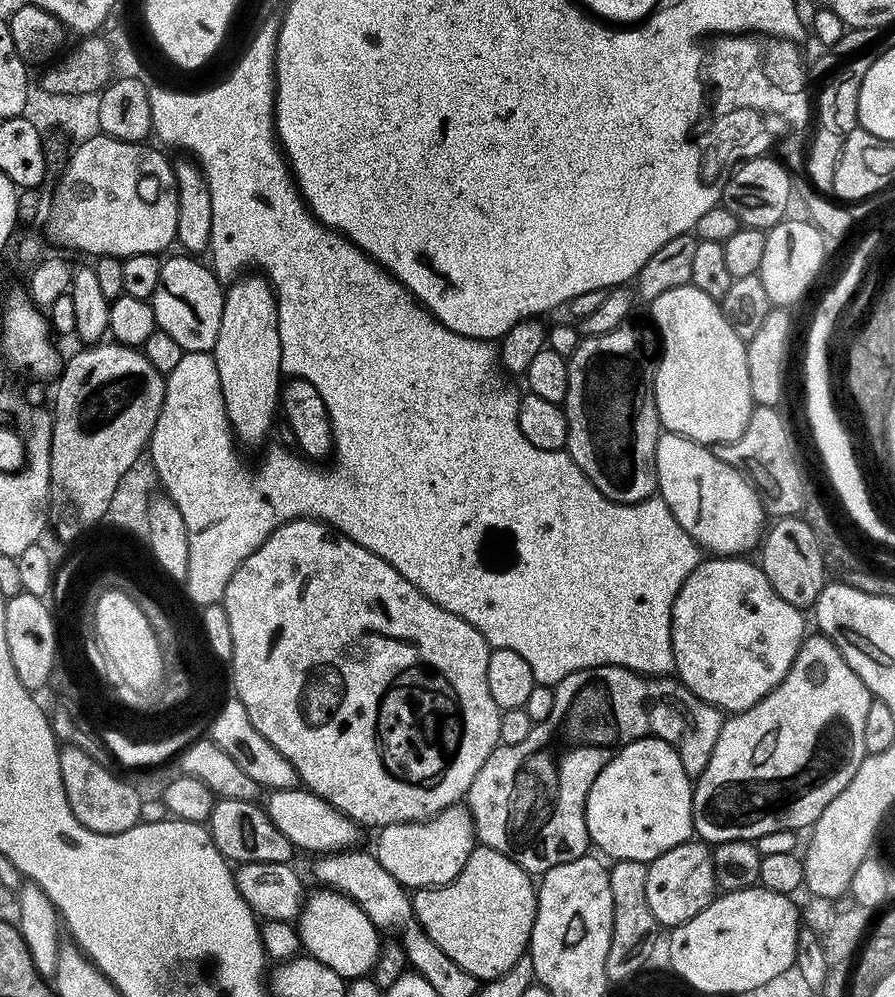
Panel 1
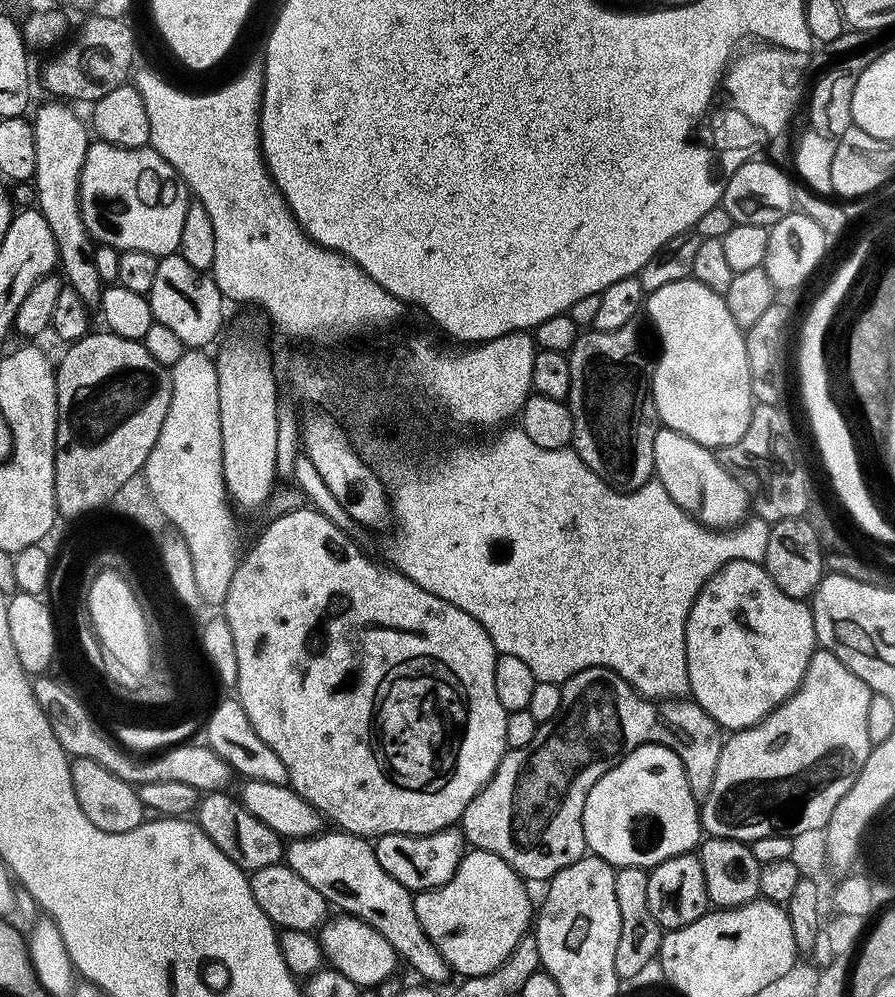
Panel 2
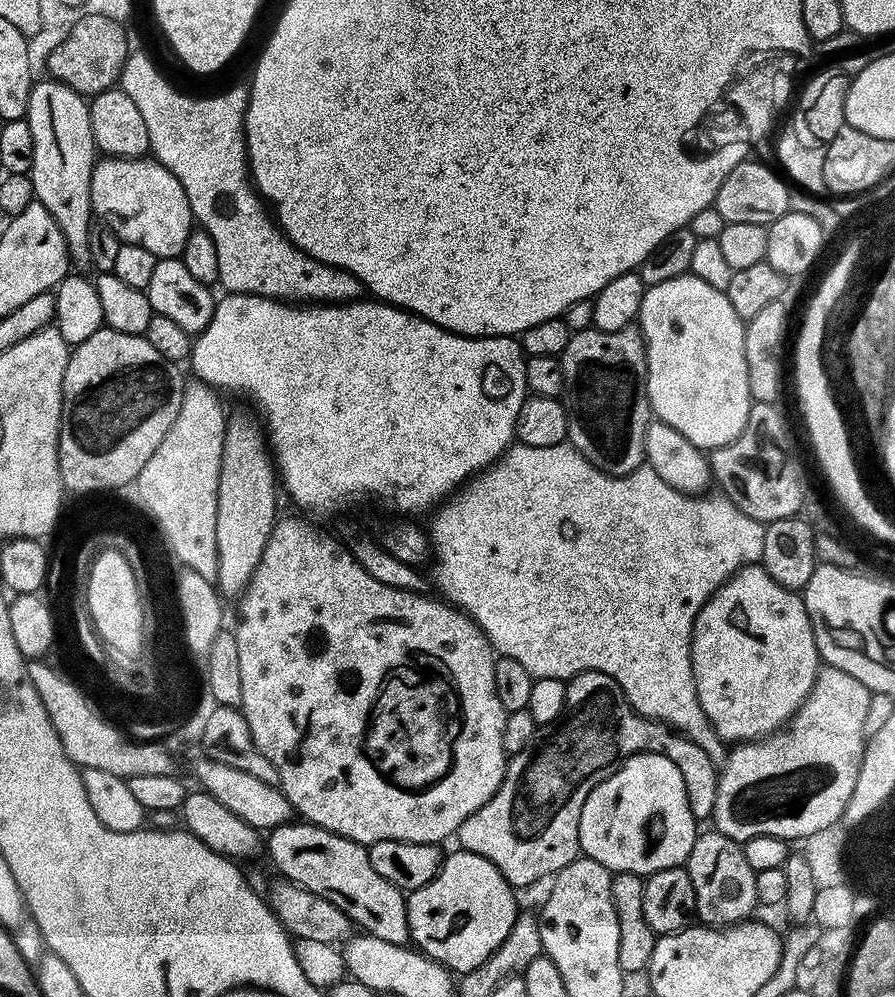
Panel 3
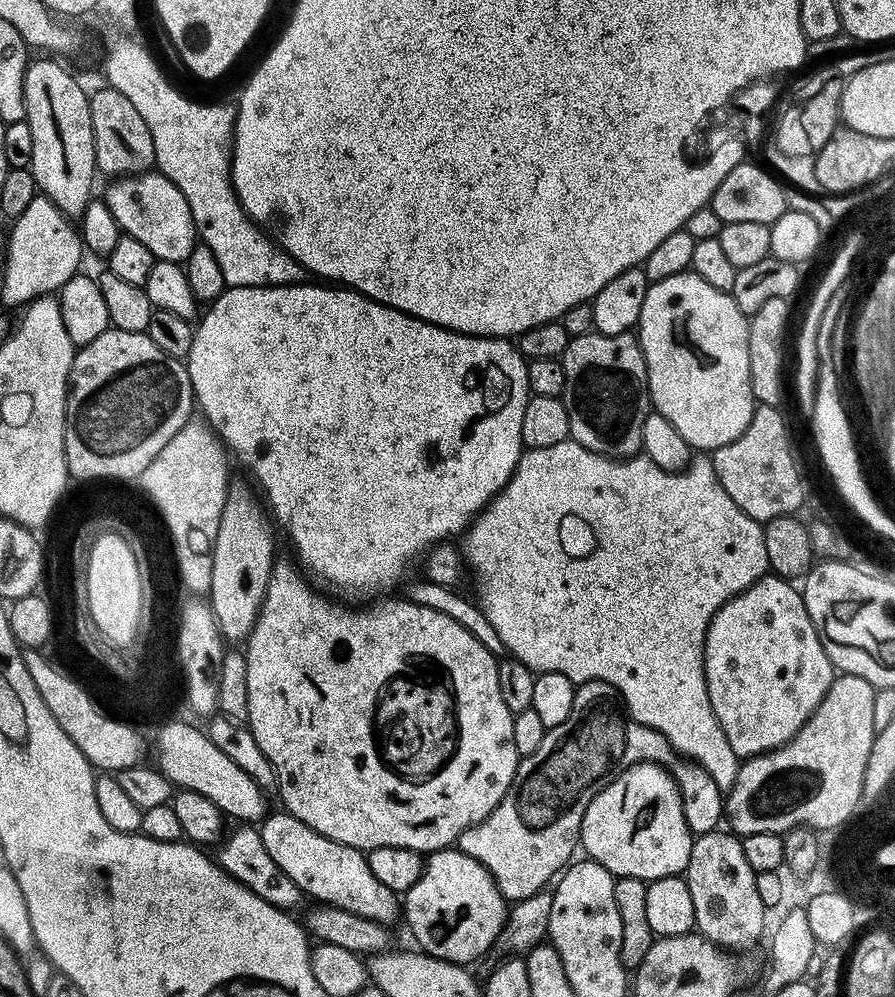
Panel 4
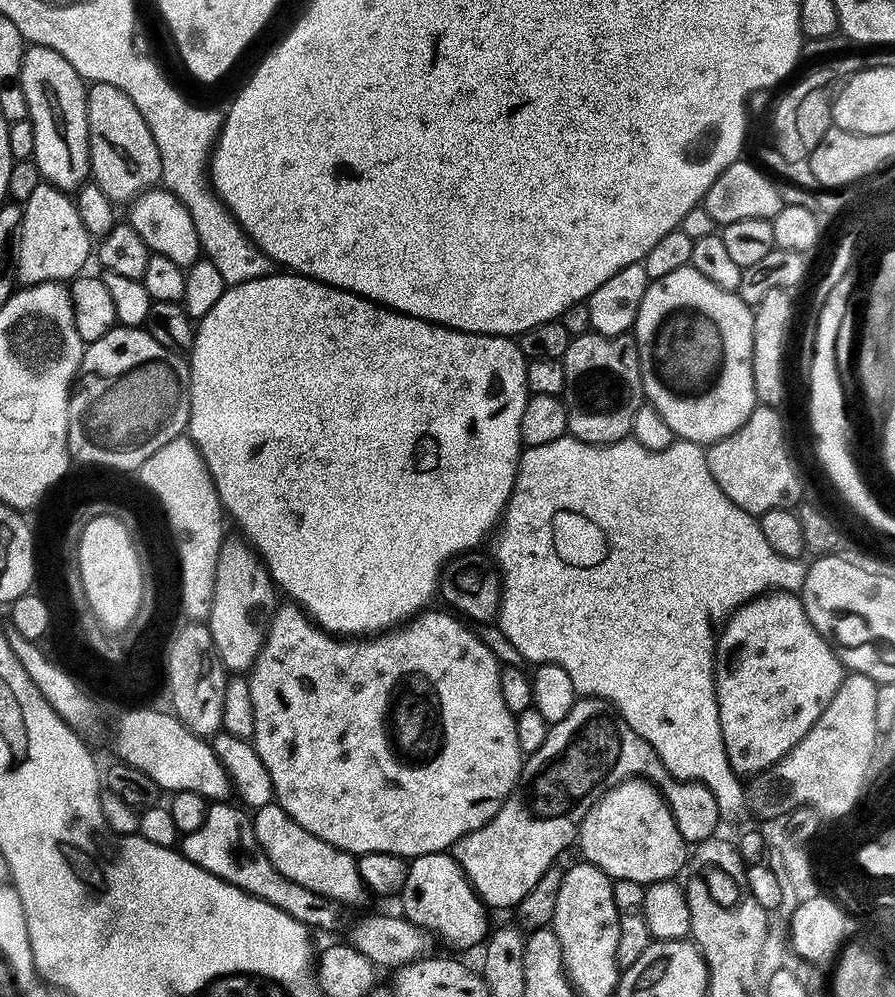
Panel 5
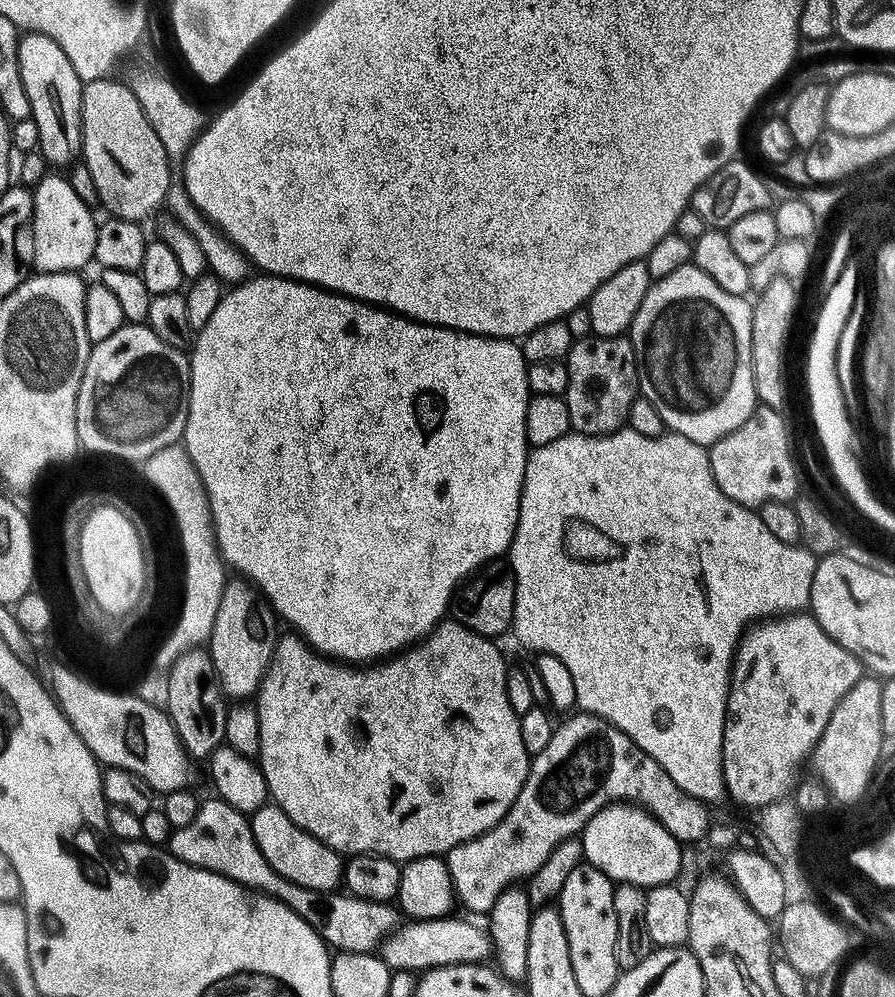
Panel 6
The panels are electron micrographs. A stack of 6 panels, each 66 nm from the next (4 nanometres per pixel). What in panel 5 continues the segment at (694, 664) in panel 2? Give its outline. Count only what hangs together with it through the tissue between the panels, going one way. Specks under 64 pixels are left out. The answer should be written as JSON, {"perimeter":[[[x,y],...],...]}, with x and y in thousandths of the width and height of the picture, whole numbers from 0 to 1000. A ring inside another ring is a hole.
{"perimeter":[[[859,592],[851,598],[842,599],[812,619],[808,623],[807,629],[809,631],[802,634],[802,661],[800,664],[800,703],[802,704],[802,720],[807,728],[807,744],[813,757],[813,764],[823,779],[839,780],[849,777],[866,766],[870,766],[872,761],[883,751],[892,748],[892,744],[896,744],[896,740],[901,740],[901,736],[907,731],[909,724],[914,724],[914,720],[918,720],[918,712],[923,712],[923,708],[927,708],[927,704],[936,696],[936,688],[944,680],[945,671],[943,665],[934,659],[934,653],[928,646],[921,641],[918,636],[914,636],[914,632],[909,632],[898,611],[898,603],[894,601],[893,597],[884,594]]]}

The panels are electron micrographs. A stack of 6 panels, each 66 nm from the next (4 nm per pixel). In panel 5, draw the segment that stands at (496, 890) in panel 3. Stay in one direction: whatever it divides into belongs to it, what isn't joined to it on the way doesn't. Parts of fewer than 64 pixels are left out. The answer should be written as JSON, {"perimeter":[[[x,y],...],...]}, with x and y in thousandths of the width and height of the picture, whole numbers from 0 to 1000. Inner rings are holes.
{"perimeter":[[[501,855],[459,860],[451,892],[445,896],[446,903],[451,910],[451,922],[466,927],[484,940],[493,939],[505,951],[523,951],[532,946],[535,948],[546,938],[546,912],[527,892],[518,870]]]}

